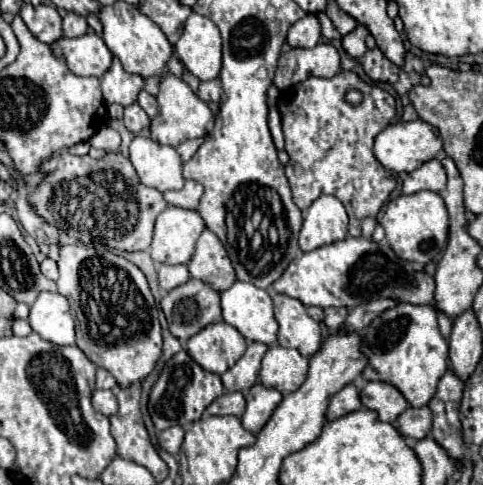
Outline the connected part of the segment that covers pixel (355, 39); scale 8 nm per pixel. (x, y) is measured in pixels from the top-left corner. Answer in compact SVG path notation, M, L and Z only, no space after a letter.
M358 25L354 31L350 31L348 35L342 37L342 47L344 47L344 51L348 53L348 57L360 59L360 57L368 51L368 47L366 47L366 43L364 43L366 33L368 33L366 27L364 27L364 25Z

